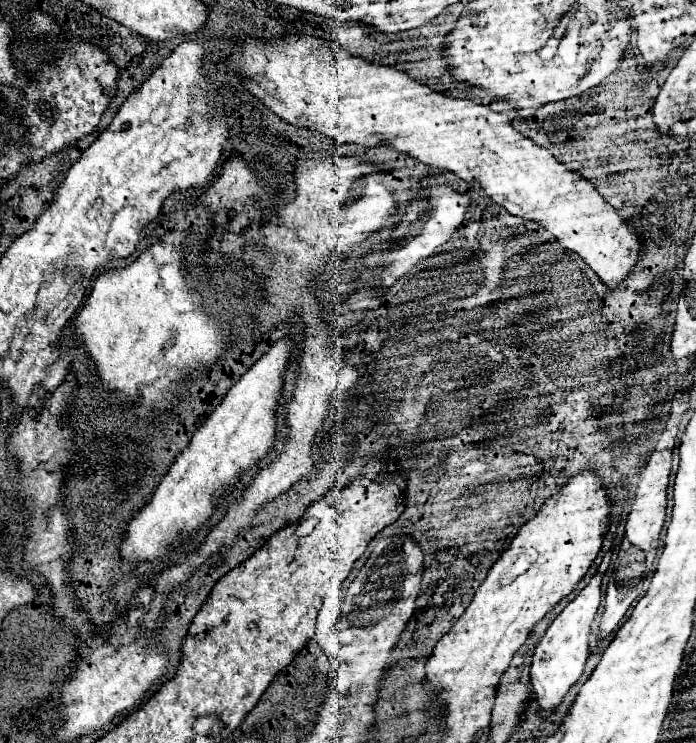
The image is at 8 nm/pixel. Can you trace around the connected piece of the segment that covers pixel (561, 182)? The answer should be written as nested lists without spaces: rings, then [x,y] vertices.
[[[291,36],[277,42],[247,40],[237,52],[231,54],[229,62],[219,64],[219,70],[235,70],[237,74],[245,76],[247,90],[261,98],[269,110],[293,126],[323,132],[337,144],[355,142],[361,146],[377,146],[387,142],[399,154],[411,154],[423,164],[449,170],[455,176],[467,180],[471,186],[479,184],[479,188],[509,214],[543,224],[567,250],[577,252],[611,288],[615,288],[617,282],[629,274],[633,262],[637,260],[641,244],[639,234],[625,224],[623,214],[609,206],[589,180],[581,184],[581,178],[557,162],[547,148],[537,146],[533,140],[517,132],[505,114],[491,112],[471,98],[453,98],[449,94],[435,92],[411,80],[397,68],[367,64],[361,58],[345,52],[337,42],[319,40],[313,36]]]

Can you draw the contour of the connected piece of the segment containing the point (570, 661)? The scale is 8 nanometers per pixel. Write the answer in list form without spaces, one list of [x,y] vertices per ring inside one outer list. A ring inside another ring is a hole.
[[[583,588],[569,606],[549,624],[543,638],[539,640],[533,662],[531,662],[531,684],[535,692],[535,702],[539,706],[539,716],[547,720],[555,708],[561,704],[569,688],[581,678],[587,658],[589,658],[589,634],[591,624],[597,616],[599,608],[599,590],[597,588]]]

